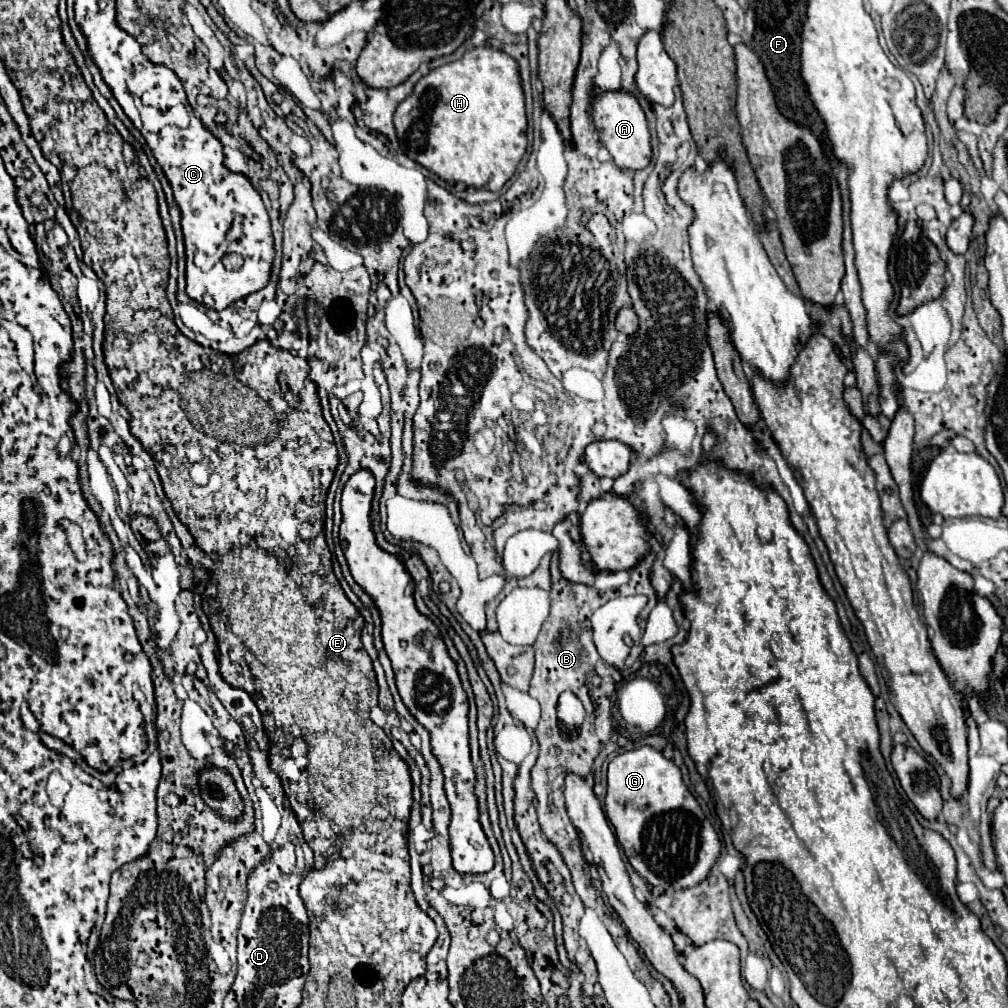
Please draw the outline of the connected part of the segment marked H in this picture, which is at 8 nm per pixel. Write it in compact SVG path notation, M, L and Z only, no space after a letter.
M484 46L466 52L456 62L430 70L418 80L412 94L398 104L394 128L402 152L438 178L490 192L502 190L526 152L526 112L516 60L500 50Z

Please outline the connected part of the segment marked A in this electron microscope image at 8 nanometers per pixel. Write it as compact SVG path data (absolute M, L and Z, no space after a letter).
M608 90L608 92L596 92L590 100L590 116L596 126L596 132L600 136L600 144L608 148L612 158L620 168L626 170L640 170L646 168L650 162L650 132L646 124L646 116L638 104L638 100L626 92L626 90Z

